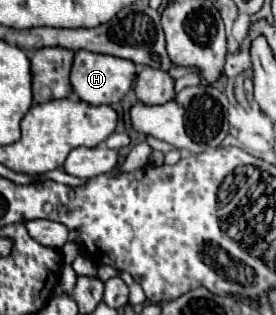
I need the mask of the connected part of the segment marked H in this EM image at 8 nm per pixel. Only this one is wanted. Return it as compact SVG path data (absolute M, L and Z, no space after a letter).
M77 51L71 67L71 87L79 101L97 107L97 105L115 105L119 103L133 85L135 63L127 59L113 59L111 55L93 55L89 51Z

